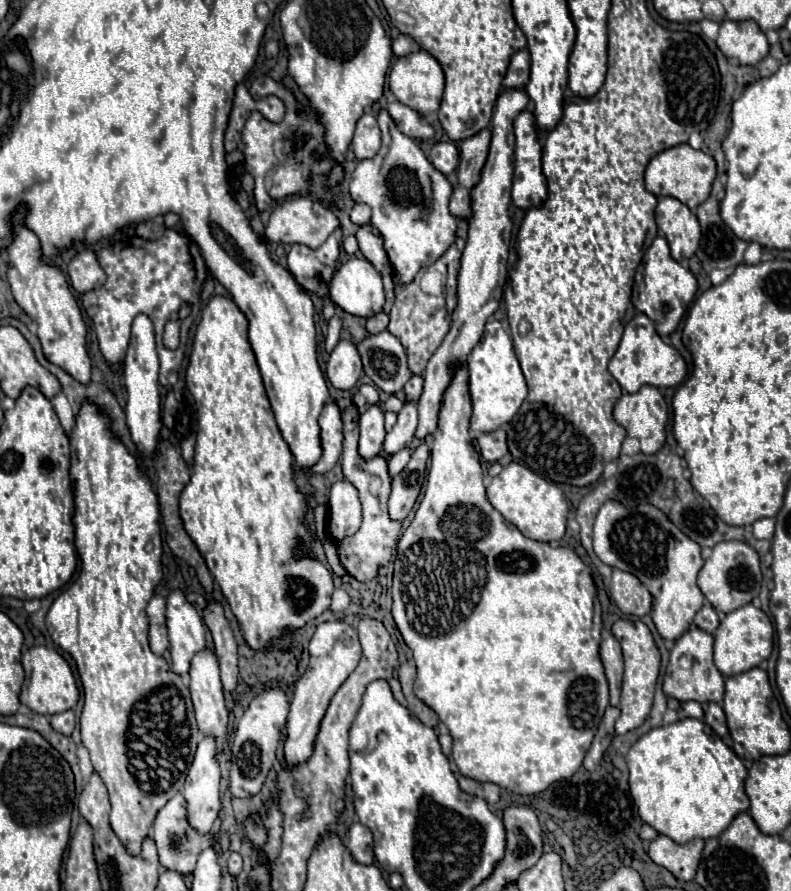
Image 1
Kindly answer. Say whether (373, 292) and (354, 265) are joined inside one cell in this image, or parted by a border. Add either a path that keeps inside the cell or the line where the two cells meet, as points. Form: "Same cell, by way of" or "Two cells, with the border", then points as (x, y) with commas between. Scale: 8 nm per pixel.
Same cell, by way of (364, 281)

